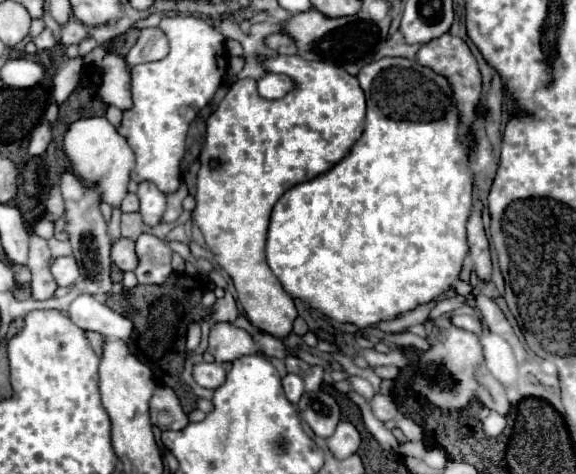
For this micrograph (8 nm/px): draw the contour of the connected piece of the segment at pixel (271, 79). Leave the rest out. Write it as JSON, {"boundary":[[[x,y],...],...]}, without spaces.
{"boundary":[[[267,73],[263,79],[257,81],[257,85],[259,85],[259,93],[265,99],[281,99],[283,95],[295,89],[295,81],[281,73]]]}

